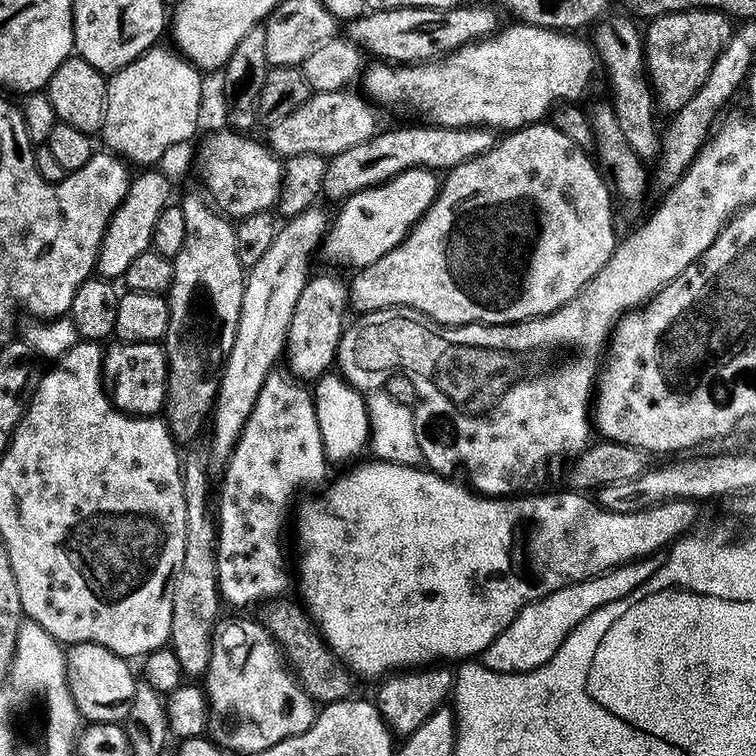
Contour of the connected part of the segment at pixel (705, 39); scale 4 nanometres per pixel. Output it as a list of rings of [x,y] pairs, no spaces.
[[[703,8],[660,16],[651,21],[647,28],[643,33],[644,58],[655,99],[659,107],[664,107],[669,114],[678,113],[710,78],[715,63],[732,38],[733,21],[724,12]]]

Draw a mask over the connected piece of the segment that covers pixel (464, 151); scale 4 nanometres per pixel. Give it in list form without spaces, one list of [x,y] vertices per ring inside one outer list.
[[[402,128],[398,132],[377,134],[368,142],[346,150],[327,161],[328,169],[324,175],[323,195],[343,202],[362,190],[377,188],[388,184],[400,174],[424,168],[427,172],[447,174],[482,154],[490,154],[498,143],[498,136],[491,128]]]

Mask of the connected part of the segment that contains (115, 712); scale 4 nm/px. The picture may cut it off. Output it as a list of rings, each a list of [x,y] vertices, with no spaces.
[[[73,644],[67,649],[66,663],[68,665],[68,689],[76,709],[88,724],[119,724],[123,725],[128,718],[128,707],[136,693],[138,676],[132,673],[132,668],[125,657],[114,654],[97,644]]]

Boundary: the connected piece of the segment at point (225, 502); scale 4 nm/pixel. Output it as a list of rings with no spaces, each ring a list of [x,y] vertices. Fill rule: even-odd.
[[[273,370],[269,373],[238,438],[236,449],[232,451],[232,457],[223,469],[216,562],[220,598],[227,607],[228,604],[232,608],[252,608],[255,604],[264,606],[287,597],[288,587],[291,584],[293,587],[293,577],[292,580],[288,577],[288,564],[284,561],[284,527],[288,524],[288,511],[292,508],[296,492],[303,488],[323,489],[329,483],[328,468],[330,469],[328,455],[324,452],[324,439],[318,426],[316,401],[313,393],[304,388],[307,387],[287,371]]]

